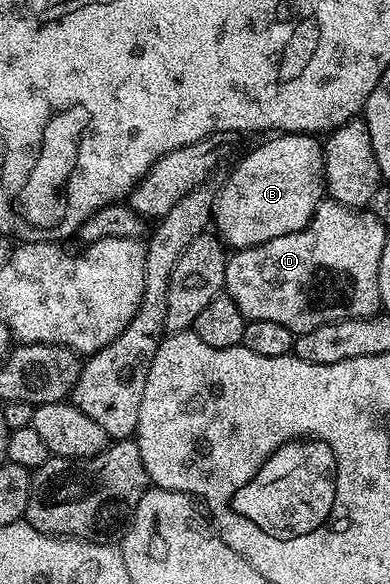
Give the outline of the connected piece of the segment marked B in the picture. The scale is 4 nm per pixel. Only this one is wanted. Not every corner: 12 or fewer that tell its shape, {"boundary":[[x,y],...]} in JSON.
{"boundary":[[315,136],[237,160],[212,223],[227,248],[304,229],[324,198]]}

